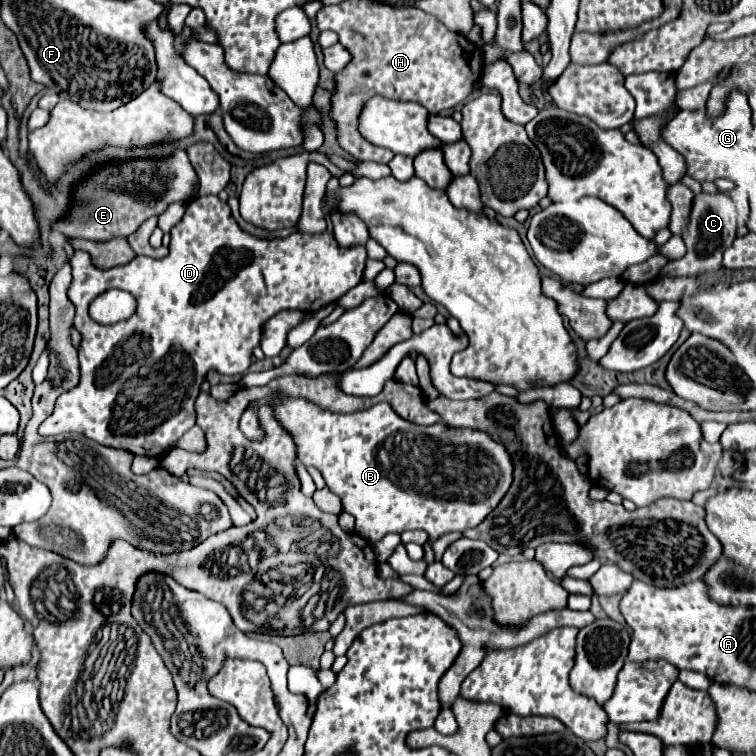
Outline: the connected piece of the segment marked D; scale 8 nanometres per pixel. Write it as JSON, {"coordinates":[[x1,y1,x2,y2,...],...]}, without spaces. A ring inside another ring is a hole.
{"coordinates":[[200,196,190,202,184,218,172,228,170,254,166,258,154,260,136,256,126,266,98,270,92,266,88,252,76,250,70,264,72,284,68,288,68,298,76,308,74,326,82,334,82,344,78,350,80,382,72,390,58,396,52,416,40,424,40,434,54,436,62,432,80,432,98,444,158,458,170,448,172,442,194,426,194,400,206,372,246,372,252,350,260,344,262,324,276,312,316,312,344,296,350,288,362,282,366,248,342,248,328,230,314,236,296,232,288,238,260,240,236,224,230,214,230,206,218,196],[110,288,130,292,136,300,136,312,124,322,104,326,88,316,88,306,96,296]]}

